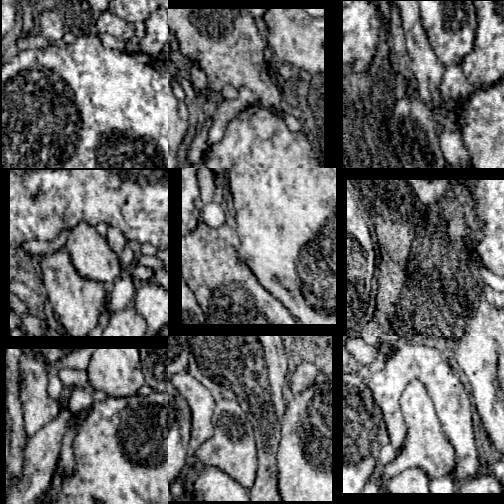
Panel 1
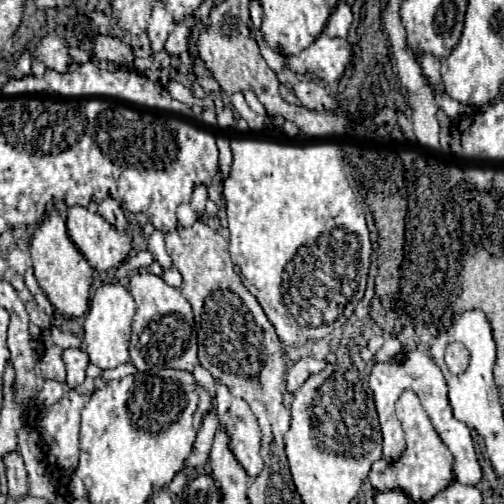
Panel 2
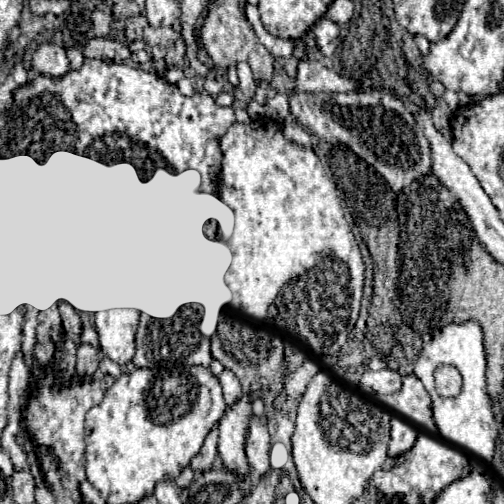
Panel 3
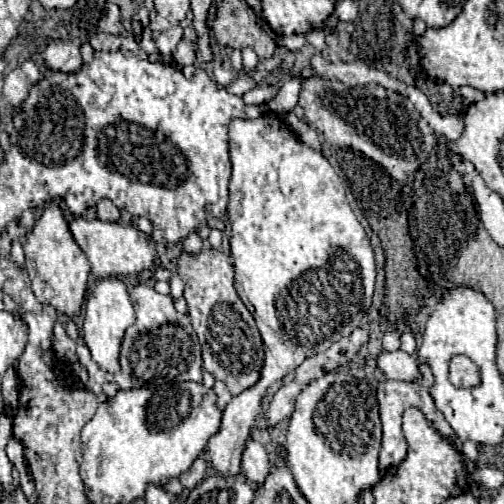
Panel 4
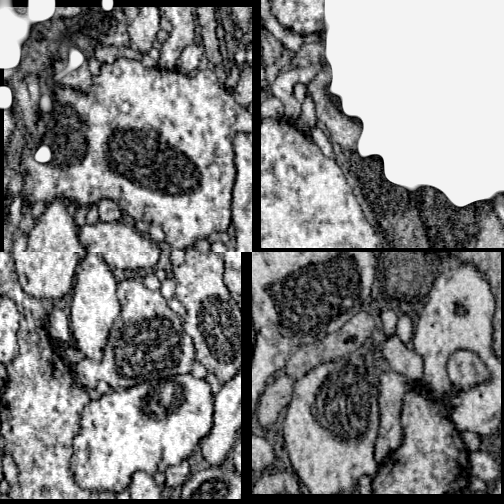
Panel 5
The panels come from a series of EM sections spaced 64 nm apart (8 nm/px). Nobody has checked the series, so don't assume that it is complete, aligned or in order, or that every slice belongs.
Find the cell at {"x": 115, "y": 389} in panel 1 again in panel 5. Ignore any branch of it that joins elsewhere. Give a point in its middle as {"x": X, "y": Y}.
{"x": 94, "y": 308}

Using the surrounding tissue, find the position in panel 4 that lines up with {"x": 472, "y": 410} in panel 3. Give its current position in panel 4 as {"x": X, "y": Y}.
{"x": 482, "y": 395}

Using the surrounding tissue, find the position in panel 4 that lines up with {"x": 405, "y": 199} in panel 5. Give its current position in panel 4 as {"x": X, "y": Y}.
{"x": 396, "y": 203}

